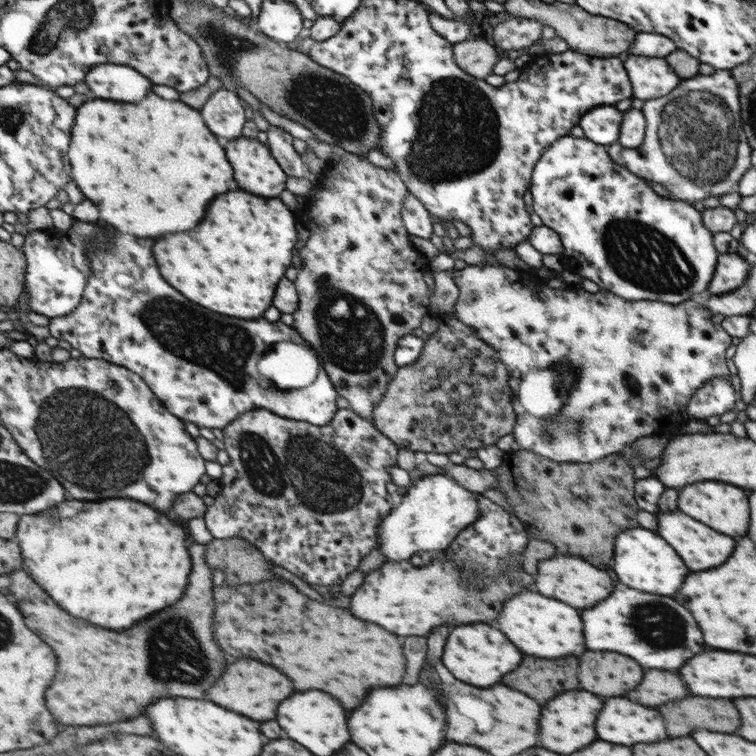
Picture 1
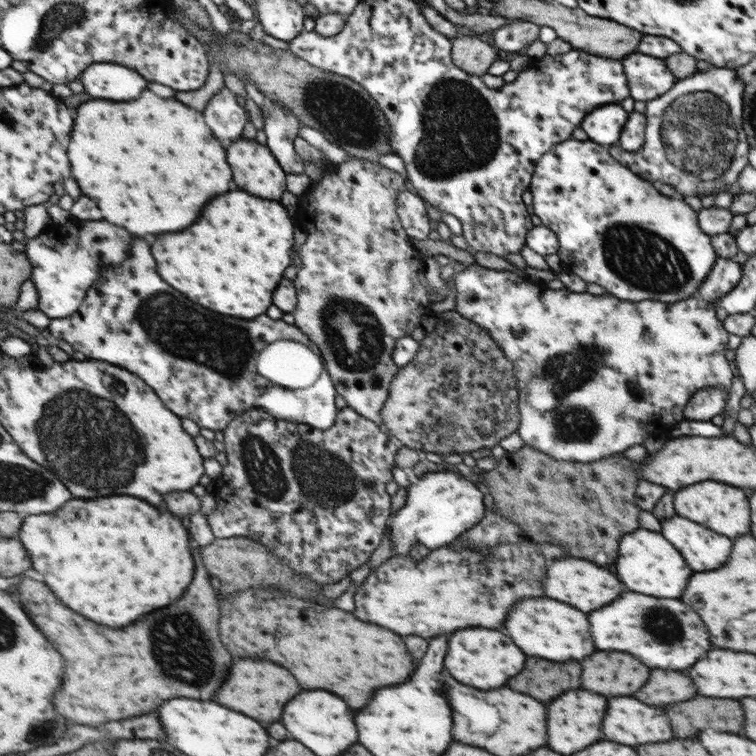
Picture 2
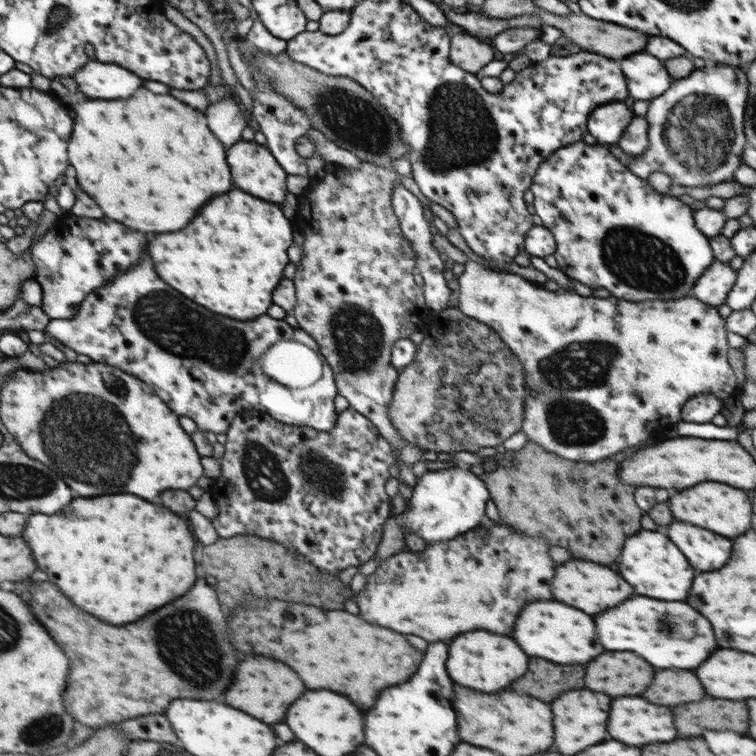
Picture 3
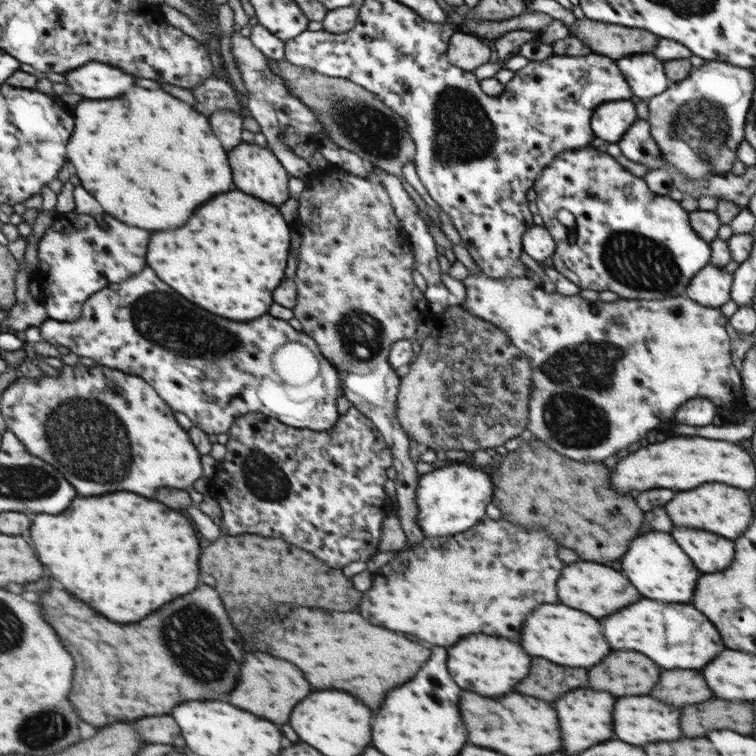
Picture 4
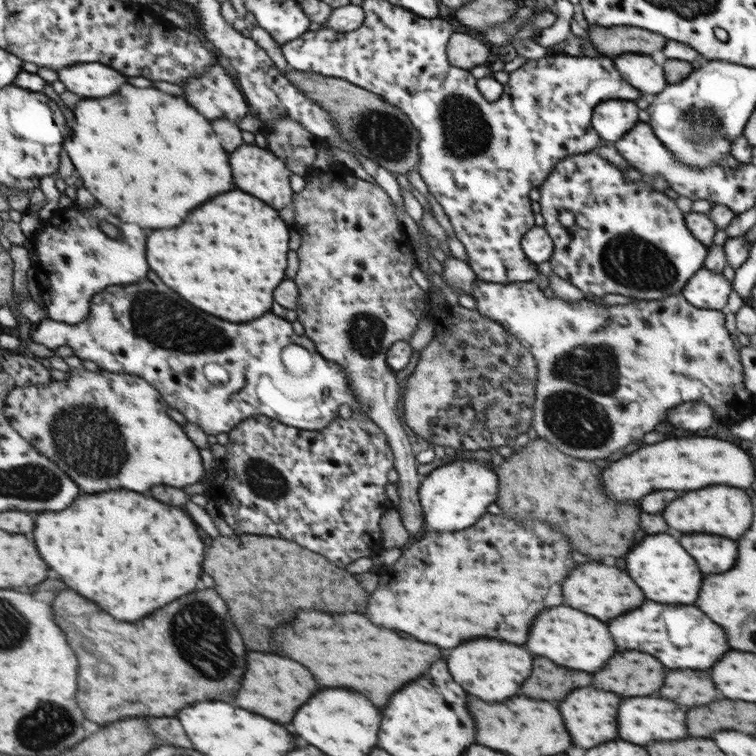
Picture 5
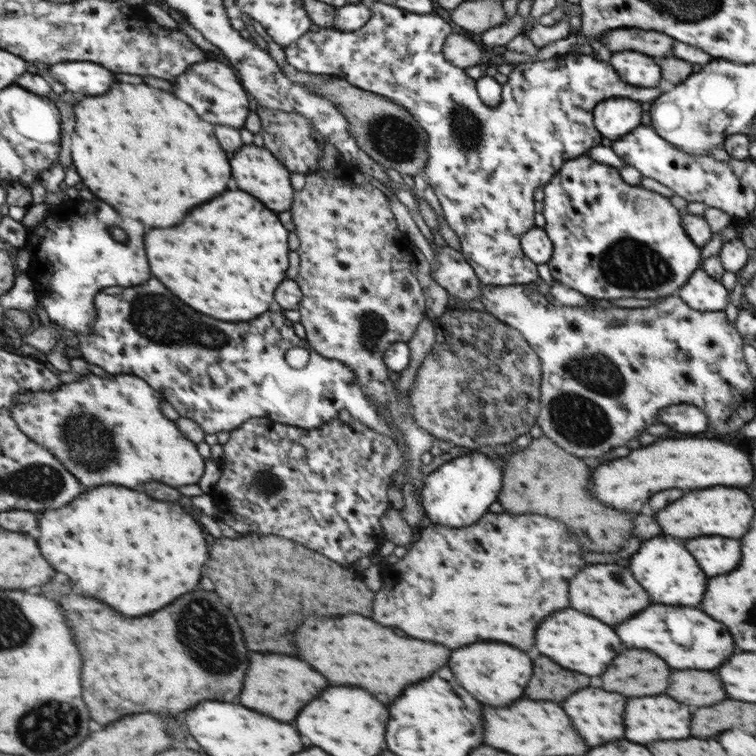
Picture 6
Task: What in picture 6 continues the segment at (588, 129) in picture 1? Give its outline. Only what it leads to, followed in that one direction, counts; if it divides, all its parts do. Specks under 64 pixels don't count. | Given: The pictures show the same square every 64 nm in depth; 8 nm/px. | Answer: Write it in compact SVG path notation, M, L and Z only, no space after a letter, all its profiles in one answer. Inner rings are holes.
M609 98L593 110L593 126L601 137L611 142L620 140L639 126L641 108L627 98Z

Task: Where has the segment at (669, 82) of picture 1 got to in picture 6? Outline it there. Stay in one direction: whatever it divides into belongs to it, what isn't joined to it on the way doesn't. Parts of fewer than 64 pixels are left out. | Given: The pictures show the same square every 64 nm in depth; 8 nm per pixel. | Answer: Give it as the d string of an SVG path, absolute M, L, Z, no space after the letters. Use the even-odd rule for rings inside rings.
M625 50L621 54L611 54L609 62L617 66L617 74L621 74L621 78L631 86L649 89L664 85L663 78L659 76L659 66L649 56Z

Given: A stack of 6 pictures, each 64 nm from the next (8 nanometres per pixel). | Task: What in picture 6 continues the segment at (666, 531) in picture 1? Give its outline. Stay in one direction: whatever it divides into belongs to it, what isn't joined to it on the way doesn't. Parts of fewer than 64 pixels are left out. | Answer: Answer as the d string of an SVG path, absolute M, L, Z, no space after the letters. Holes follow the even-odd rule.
M701 536L685 542L693 550L693 558L701 562L701 570L709 576L725 574L735 568L739 560L739 542L721 536Z

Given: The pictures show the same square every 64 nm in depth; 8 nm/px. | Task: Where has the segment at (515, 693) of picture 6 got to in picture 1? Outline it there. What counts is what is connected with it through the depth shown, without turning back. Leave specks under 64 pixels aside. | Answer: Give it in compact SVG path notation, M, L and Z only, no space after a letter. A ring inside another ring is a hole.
M461 624L451 628L441 654L441 662L445 662L461 682L469 682L473 686L491 686L499 682L505 672L511 672L519 664L519 658L521 654L517 648L499 630L487 624Z

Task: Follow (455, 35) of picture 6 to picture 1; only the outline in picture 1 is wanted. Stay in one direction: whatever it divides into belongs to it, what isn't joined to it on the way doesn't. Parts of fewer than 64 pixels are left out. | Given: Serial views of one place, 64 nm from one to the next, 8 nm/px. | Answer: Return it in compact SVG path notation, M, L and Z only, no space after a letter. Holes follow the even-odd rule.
M469 38L452 43L452 58L460 70L477 79L485 79L492 74L498 61L494 46L479 38Z

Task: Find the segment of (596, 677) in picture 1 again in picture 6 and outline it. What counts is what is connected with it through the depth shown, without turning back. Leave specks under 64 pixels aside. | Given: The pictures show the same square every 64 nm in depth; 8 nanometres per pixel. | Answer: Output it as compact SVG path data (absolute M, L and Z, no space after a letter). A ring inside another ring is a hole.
M625 650L601 674L601 688L625 696L655 696L665 690L667 676L669 668L655 654L647 650Z

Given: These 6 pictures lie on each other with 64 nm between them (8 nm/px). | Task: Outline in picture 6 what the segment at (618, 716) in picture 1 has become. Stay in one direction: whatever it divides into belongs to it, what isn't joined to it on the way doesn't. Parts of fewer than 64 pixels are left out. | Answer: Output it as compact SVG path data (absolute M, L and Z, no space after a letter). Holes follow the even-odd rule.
M643 696L625 702L625 740L645 744L651 740L679 740L689 736L689 708L667 696Z

